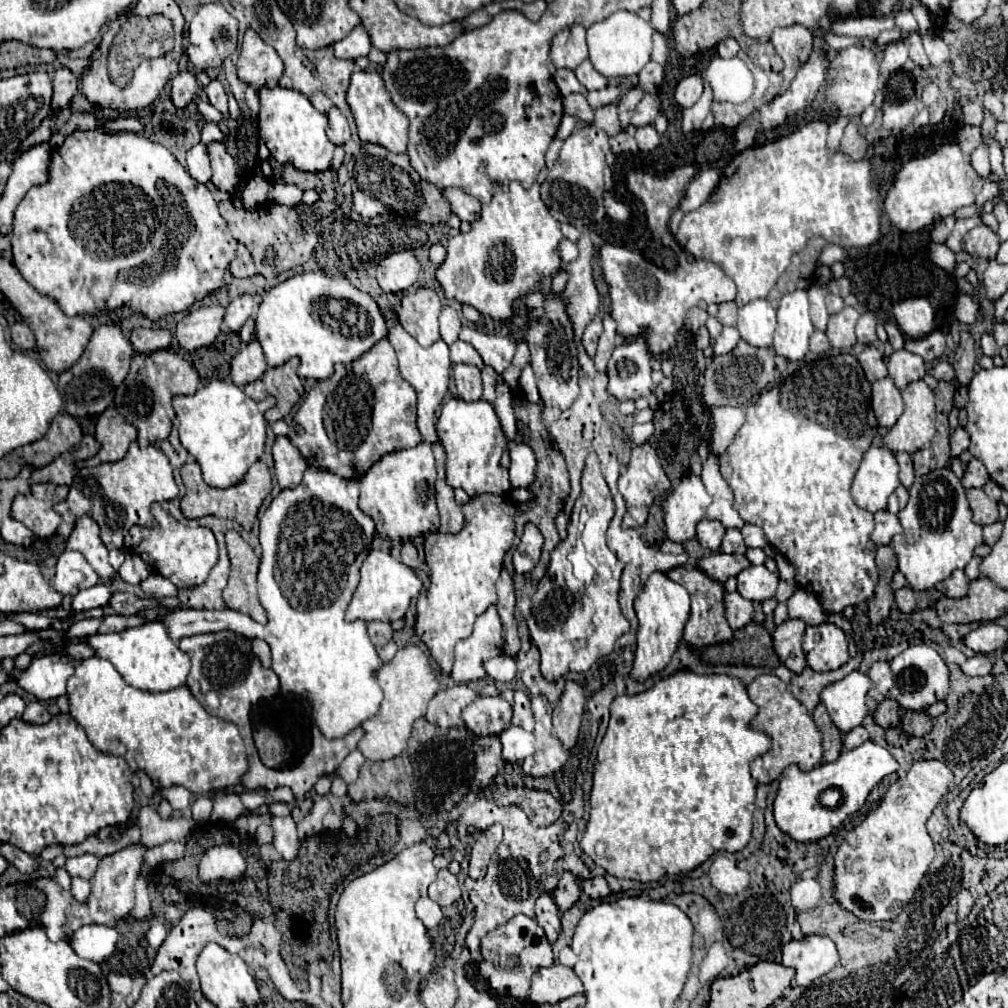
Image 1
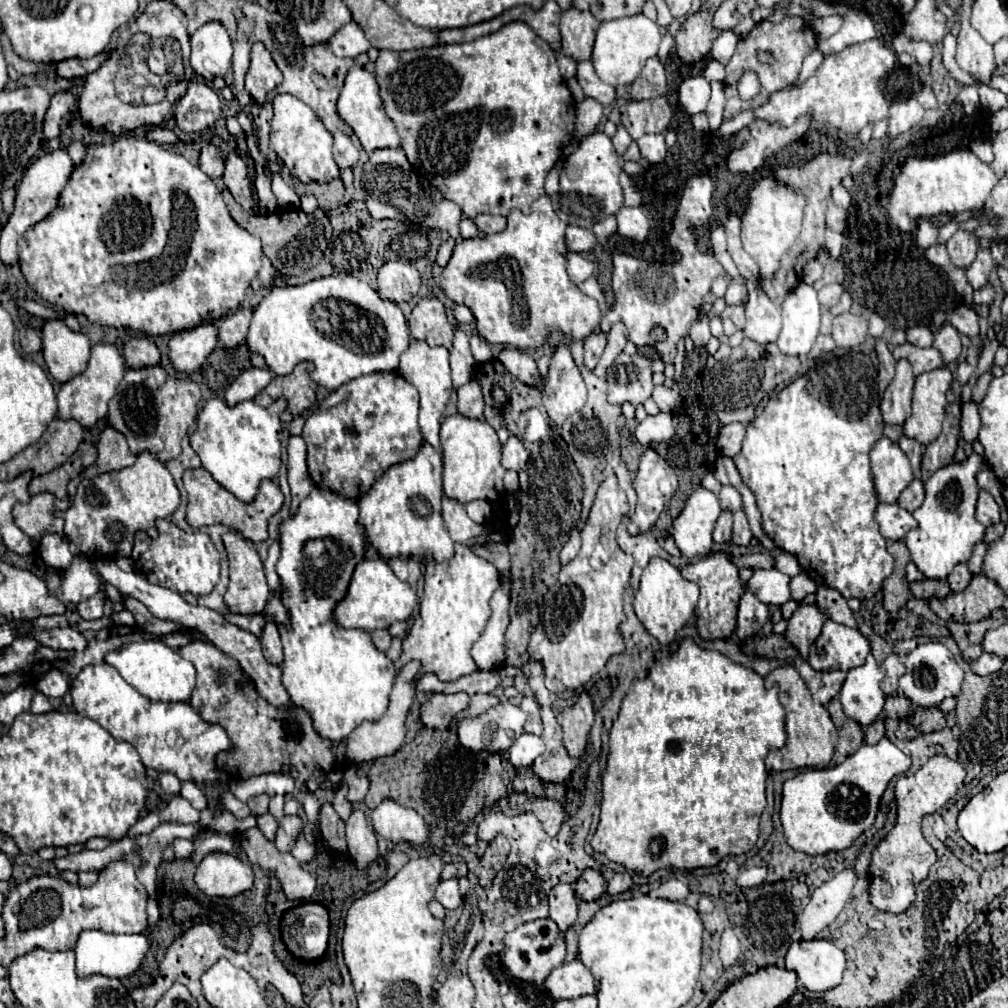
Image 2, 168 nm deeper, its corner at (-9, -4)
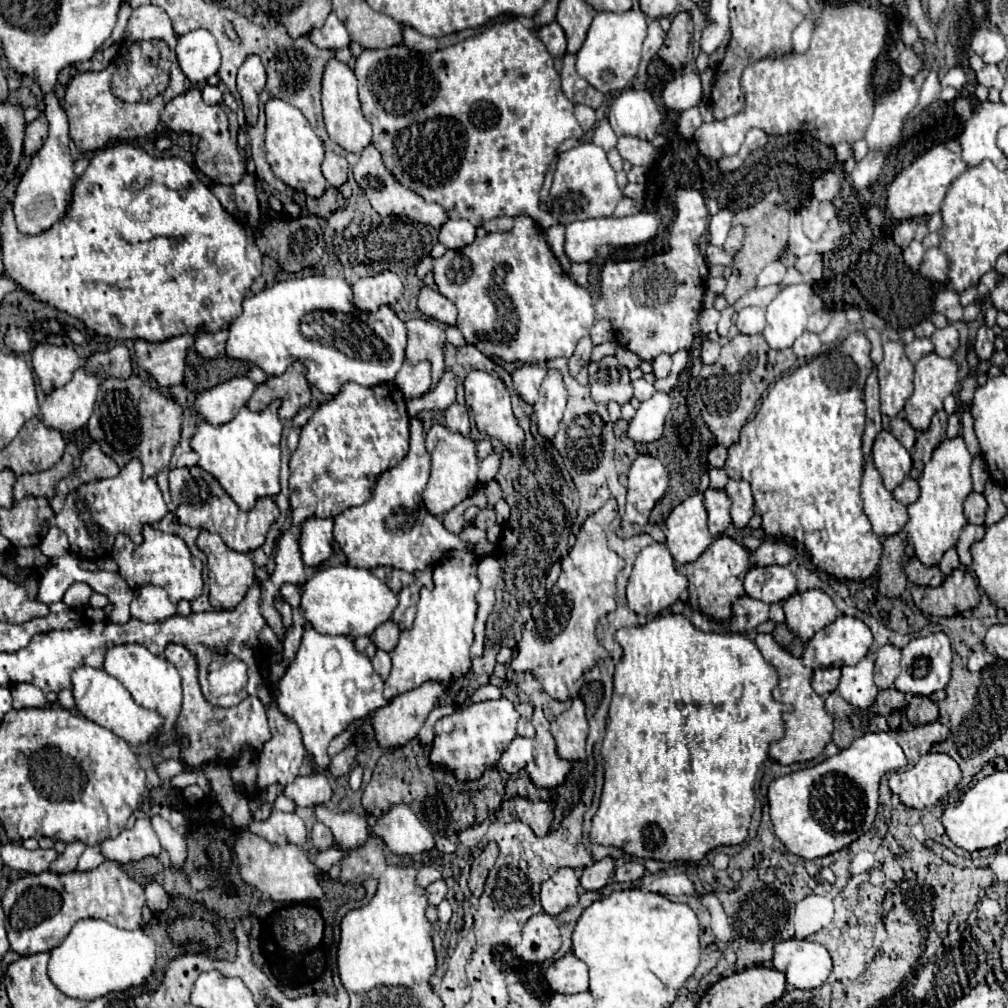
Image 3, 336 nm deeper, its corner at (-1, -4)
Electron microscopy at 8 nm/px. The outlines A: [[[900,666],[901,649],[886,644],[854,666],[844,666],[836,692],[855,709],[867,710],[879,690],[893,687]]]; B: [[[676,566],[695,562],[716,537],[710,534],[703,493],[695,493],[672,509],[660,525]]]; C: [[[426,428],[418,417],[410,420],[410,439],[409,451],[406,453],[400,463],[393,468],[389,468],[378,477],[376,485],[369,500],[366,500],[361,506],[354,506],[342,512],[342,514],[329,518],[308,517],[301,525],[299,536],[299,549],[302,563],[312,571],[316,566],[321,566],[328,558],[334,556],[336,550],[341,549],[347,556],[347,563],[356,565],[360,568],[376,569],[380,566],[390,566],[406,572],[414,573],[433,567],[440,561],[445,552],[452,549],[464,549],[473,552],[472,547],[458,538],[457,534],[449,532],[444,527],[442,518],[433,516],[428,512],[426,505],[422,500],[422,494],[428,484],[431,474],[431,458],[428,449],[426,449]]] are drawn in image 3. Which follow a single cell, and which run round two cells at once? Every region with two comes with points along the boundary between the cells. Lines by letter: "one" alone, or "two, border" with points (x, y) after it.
A: two, border (873, 655), (874, 671), (872, 679), (879, 689)
B: one
C: two, border (333, 519), (332, 532), (336, 549)

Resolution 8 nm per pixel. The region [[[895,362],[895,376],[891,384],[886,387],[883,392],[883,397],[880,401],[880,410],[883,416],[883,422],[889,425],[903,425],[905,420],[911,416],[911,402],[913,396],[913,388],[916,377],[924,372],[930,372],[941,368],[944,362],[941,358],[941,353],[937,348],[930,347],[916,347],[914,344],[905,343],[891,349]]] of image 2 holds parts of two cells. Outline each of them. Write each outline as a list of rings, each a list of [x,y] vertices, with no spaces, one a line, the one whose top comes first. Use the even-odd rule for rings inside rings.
[[[905,343],[891,349],[894,359],[906,359],[912,365],[913,374],[915,377],[924,372],[930,372],[941,368],[944,362],[941,358],[941,353],[937,348],[916,347],[914,344]]]
[[[896,359],[895,376],[886,387],[880,401],[883,422],[889,425],[903,425],[911,416],[911,402],[916,377],[912,365],[906,359]]]

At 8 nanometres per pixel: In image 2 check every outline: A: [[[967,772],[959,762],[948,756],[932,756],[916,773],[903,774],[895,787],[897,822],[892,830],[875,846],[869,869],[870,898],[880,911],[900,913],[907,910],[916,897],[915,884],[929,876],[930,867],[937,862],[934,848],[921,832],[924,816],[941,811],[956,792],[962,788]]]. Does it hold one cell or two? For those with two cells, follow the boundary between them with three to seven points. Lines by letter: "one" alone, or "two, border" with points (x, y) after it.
A: one

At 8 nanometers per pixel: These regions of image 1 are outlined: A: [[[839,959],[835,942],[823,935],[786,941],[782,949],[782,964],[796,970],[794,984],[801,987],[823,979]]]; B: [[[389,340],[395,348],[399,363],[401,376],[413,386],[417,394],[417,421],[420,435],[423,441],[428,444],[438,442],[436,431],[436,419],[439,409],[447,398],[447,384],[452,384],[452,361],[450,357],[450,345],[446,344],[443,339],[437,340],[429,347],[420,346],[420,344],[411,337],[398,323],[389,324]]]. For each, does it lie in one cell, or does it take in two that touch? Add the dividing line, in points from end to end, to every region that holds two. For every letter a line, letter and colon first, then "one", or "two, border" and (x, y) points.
A: one
B: one

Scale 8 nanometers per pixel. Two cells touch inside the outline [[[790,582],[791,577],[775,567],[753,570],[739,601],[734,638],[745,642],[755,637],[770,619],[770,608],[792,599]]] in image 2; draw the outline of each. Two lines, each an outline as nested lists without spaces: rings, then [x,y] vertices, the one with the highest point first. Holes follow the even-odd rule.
[[[772,567],[770,569],[753,570],[750,580],[745,582],[745,585],[747,590],[752,592],[758,600],[771,608],[782,606],[792,599],[790,582],[790,576]]]
[[[745,590],[739,601],[737,625],[734,638],[741,642],[755,637],[770,619],[770,608],[750,592]]]

